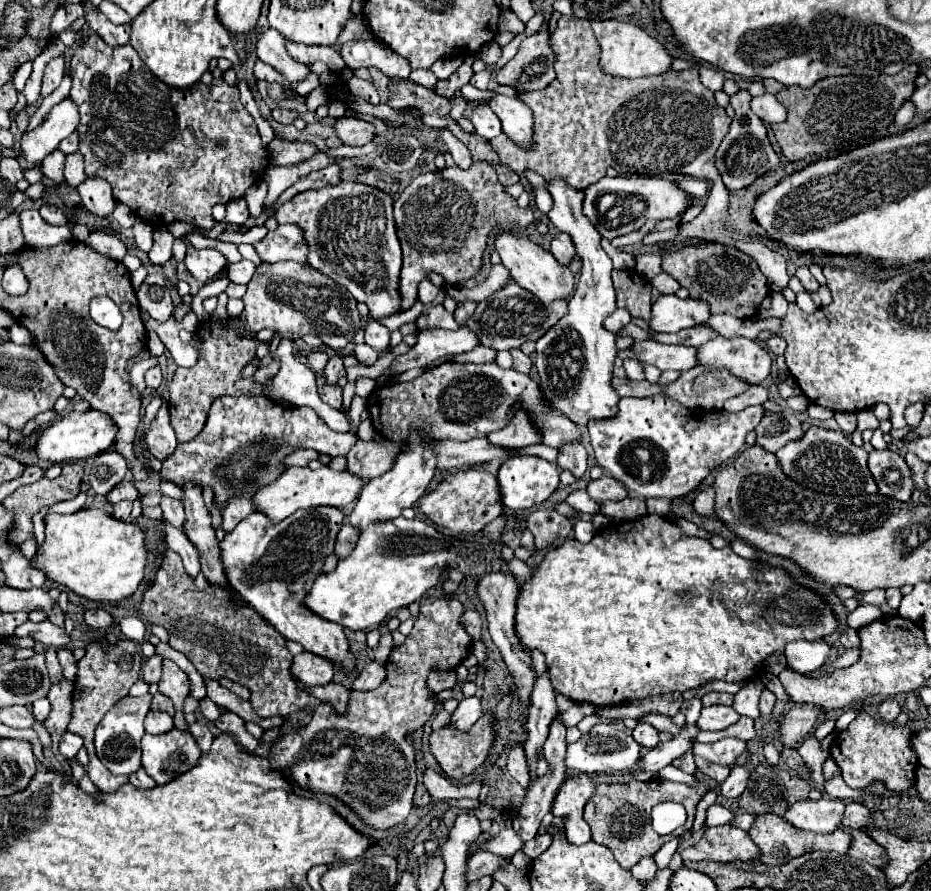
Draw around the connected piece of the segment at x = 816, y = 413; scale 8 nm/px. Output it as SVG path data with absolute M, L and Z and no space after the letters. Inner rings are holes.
M810 404L810 406L808 406L808 416L810 416L812 420L830 420L830 418L834 416L834 412L828 410L828 408L820 408L820 406L816 406L816 404Z

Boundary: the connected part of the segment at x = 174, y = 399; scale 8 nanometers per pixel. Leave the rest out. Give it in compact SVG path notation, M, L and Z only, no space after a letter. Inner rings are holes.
M208 318L206 322L198 324L196 334L200 334L200 342L202 342L196 364L192 368L176 368L176 374L168 386L170 424L176 432L178 442L190 442L198 436L198 432L206 424L212 400L216 400L218 396L238 396L238 394L262 396L262 388L264 388L252 376L242 374L242 368L250 364L252 358L256 356L258 338L244 328L244 322L240 318L228 318L228 320ZM234 334L248 334L248 340Z

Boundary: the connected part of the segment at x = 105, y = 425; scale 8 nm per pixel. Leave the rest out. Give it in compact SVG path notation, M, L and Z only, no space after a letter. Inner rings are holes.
M72 410L64 416L60 416L52 426L42 430L34 450L40 460L52 462L52 464L84 460L84 458L96 456L98 452L108 450L114 444L114 436L116 436L116 424L104 412L96 412L96 410L76 412L76 410Z

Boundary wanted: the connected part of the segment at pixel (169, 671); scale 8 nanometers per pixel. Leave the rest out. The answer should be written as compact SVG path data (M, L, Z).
M164 660L164 662L162 662L160 692L174 702L174 708L176 708L174 722L176 722L176 728L184 728L184 730L186 730L188 726L186 726L186 722L184 722L182 704L184 704L184 698L188 696L188 690L190 690L188 676L186 676L172 660Z

